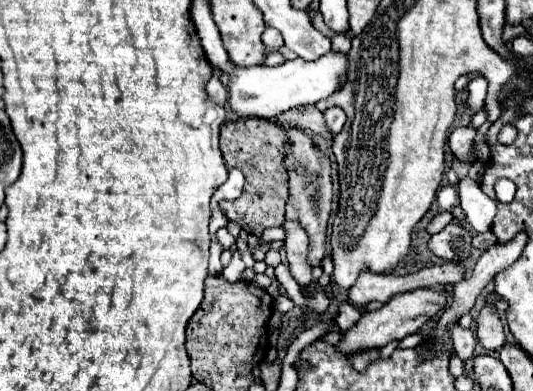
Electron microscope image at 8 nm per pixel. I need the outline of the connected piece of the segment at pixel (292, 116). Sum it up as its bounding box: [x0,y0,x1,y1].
[278,105,332,139]

